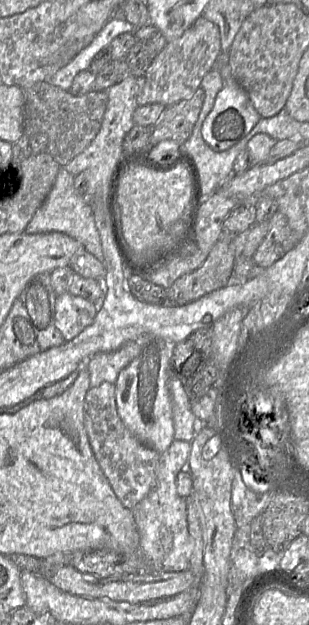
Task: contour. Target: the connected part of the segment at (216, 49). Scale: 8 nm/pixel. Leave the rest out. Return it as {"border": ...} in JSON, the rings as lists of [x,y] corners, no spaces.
{"border":[[[200,16],[180,38],[167,42],[164,49],[157,54],[144,75],[145,83],[137,95],[137,105],[159,103],[166,107],[190,98],[201,87],[203,77],[216,67],[221,53],[218,26]]]}

